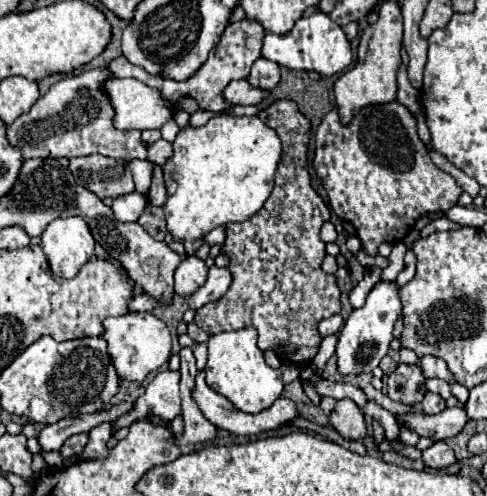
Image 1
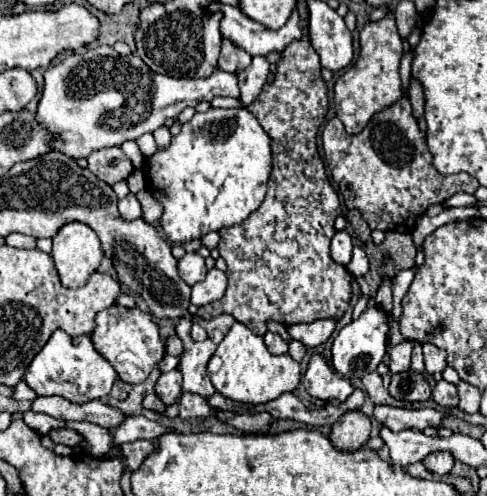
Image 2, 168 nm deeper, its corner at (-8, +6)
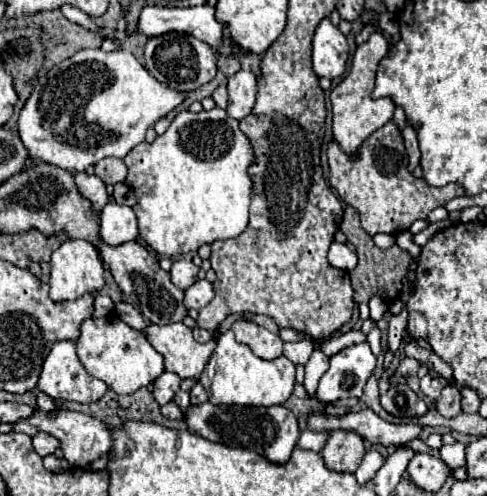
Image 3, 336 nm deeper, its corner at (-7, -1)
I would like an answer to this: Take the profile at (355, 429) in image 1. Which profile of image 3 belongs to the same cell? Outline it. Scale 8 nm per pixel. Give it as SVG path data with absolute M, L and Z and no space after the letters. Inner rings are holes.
M335 429L321 451L325 465L341 473L355 473L363 455L365 455L365 447L361 435L345 429Z

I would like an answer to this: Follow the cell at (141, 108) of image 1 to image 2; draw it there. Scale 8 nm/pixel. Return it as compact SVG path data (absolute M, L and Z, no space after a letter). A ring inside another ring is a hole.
M88 46L66 60L58 62L56 66L46 68L44 72L44 92L36 108L36 120L42 130L56 136L50 140L52 150L62 152L74 160L88 158L94 150L122 146L126 140L138 140L146 132L154 132L160 128L168 118L176 118L186 106L196 106L202 100L212 100L214 96L232 96L238 98L238 84L236 76L230 72L216 70L208 78L172 78L166 74L152 72L142 58L132 52L128 56L118 54L112 46Z

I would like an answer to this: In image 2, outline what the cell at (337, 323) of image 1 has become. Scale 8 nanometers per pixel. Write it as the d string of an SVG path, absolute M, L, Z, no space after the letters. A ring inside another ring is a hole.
M316 320L312 324L290 324L286 326L286 332L290 334L290 338L300 340L310 348L324 344L334 328L336 328L336 320Z

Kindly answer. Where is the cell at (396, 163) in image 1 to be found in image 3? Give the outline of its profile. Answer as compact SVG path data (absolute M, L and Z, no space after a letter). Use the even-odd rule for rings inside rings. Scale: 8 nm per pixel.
M391 119L387 125L377 129L353 155L347 155L339 143L331 141L327 149L329 157L329 183L339 197L355 207L361 215L361 227L369 233L399 235L411 227L417 219L427 219L435 207L443 207L453 197L463 197L463 185L447 183L445 187L431 187L425 179L415 177L407 165L409 155L403 145L401 129Z

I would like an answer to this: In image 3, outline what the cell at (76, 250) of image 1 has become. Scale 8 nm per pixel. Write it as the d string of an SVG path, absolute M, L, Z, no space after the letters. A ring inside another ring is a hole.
M67 239L51 255L51 299L53 301L75 301L85 293L95 293L103 287L103 263L97 247L85 239Z

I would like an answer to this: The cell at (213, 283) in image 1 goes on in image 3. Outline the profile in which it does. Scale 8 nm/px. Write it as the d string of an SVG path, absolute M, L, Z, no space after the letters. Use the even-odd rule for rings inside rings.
M201 279L197 281L195 285L191 285L187 291L185 291L185 307L191 309L203 309L211 299L215 297L215 289L213 289L213 283L209 283L207 279Z

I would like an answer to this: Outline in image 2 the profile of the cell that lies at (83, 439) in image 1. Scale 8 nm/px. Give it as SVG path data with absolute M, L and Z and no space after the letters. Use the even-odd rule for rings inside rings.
M60 428L60 430L50 430L46 434L54 444L66 444L70 448L76 448L76 444L80 442L80 434L74 432L74 430L68 430L68 428Z

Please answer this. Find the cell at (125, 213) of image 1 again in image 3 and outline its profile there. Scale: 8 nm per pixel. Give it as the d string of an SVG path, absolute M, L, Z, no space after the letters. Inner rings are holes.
M107 203L101 211L101 237L109 245L119 245L137 239L137 219L131 207L119 203Z

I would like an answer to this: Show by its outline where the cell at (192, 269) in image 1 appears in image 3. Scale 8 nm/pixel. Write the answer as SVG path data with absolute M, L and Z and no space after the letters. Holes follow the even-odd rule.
M179 259L179 261L173 263L169 273L171 273L173 285L177 285L179 289L189 289L197 281L199 267L189 259Z

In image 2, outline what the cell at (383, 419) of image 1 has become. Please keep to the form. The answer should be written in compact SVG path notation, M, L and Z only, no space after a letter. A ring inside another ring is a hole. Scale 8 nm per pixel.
M354 390L354 392L350 394L350 398L348 398L346 402L342 402L338 408L340 408L340 412L344 414L344 412L348 412L348 410L358 410L358 408L362 406L362 402L364 402L364 392L362 392L362 390Z

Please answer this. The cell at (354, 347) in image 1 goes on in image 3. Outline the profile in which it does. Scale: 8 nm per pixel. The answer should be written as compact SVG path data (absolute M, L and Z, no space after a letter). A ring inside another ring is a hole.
M367 341L341 349L331 357L331 367L319 381L317 399L321 403L331 403L335 399L361 397L375 363L377 359Z

